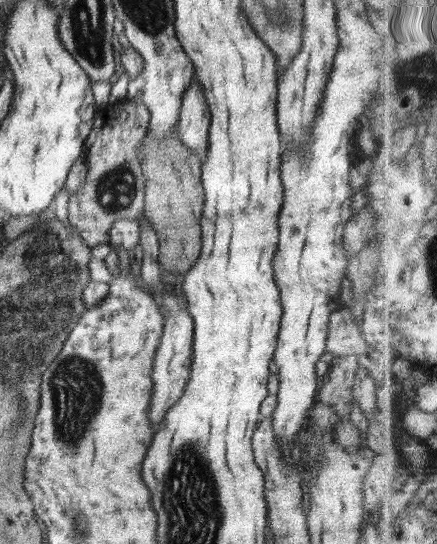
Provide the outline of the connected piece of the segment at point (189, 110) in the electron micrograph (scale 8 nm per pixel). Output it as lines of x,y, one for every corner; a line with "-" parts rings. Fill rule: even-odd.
196,71
182,100
177,129
182,144
187,145
204,162
208,151
211,115
203,89
195,75

